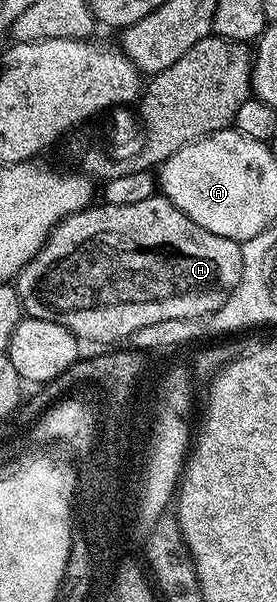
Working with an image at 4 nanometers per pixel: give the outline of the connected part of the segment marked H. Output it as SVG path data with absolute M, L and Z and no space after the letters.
M155 195L142 200L141 203L132 203L128 207L98 203L89 209L82 209L80 212L64 218L50 232L49 239L45 241L37 255L19 271L16 278L16 288L25 316L60 323L64 327L68 327L68 331L72 331L75 337L83 342L125 342L136 331L140 331L140 327L148 327L148 323L164 323L164 319L206 317L209 313L215 313L230 298L232 291L240 283L241 274L242 245L239 242L228 239L224 235L212 235L212 231L204 231L204 227L200 227L200 223L192 223L192 219L188 219L188 215L184 215L184 211L180 211L180 207L173 205L168 198Z

